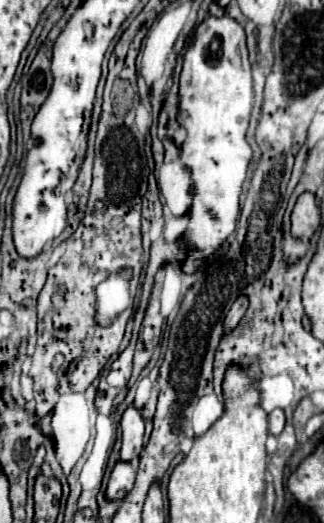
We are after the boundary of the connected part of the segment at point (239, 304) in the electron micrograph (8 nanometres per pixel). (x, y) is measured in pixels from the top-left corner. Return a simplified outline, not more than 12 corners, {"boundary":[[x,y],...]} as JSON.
{"boundary":[[248,299],[234,301],[224,319],[224,335],[232,333],[242,321]]}

